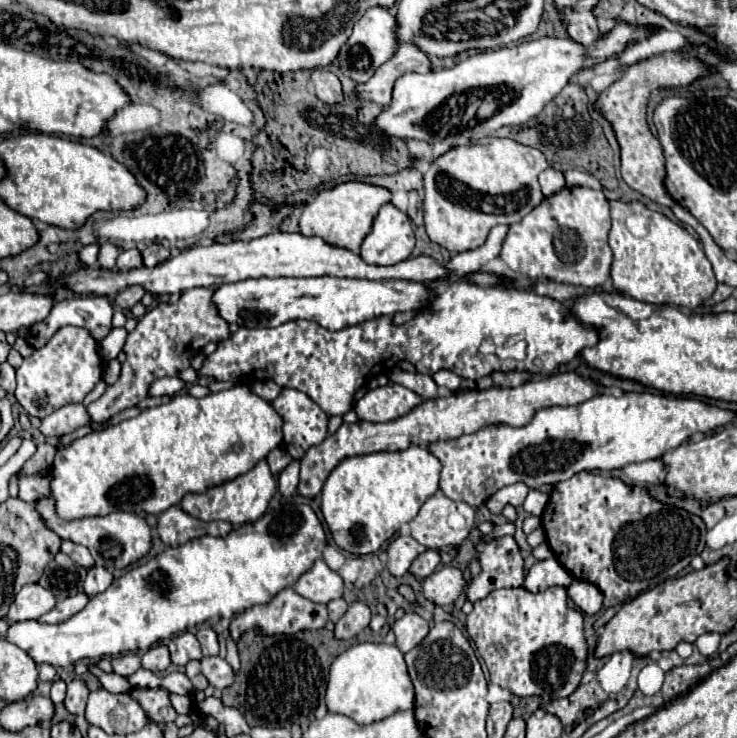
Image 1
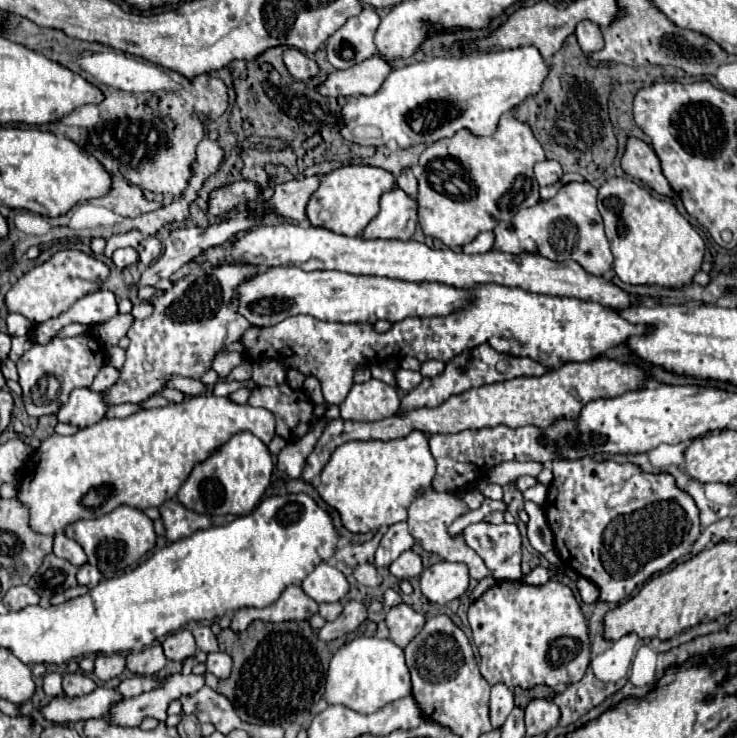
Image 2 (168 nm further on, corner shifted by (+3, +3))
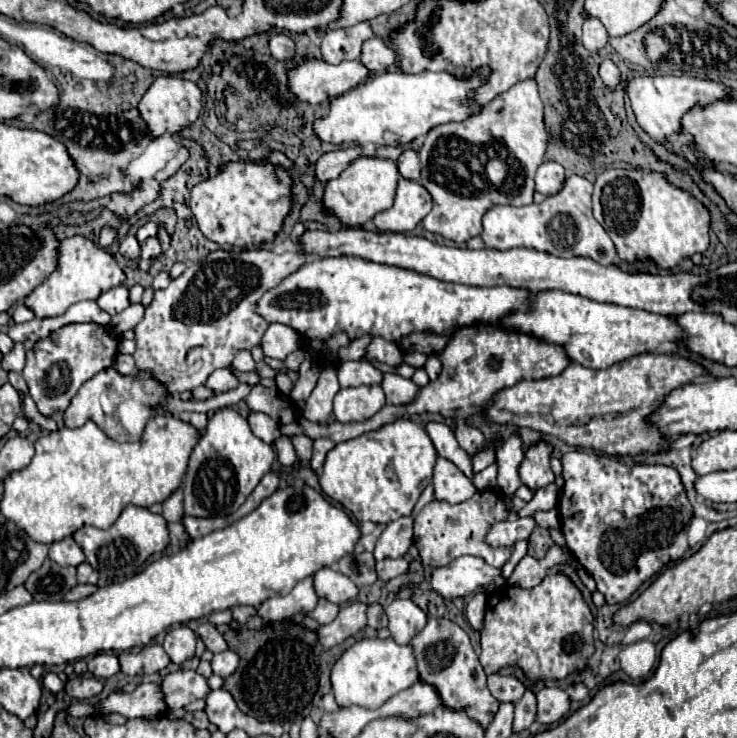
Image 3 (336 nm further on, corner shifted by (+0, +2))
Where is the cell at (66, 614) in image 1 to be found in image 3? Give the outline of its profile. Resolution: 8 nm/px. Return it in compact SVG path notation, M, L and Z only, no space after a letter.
M76 585L64 595L64 601L80 601L80 599L92 595L94 591L96 591L96 585Z

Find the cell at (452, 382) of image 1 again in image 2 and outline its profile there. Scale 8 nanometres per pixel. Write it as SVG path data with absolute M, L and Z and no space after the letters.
M429 360L429 362L423 362L421 364L421 374L425 376L425 378L435 378L435 376L439 376L441 372L445 370L445 364L443 362L439 362L439 360Z

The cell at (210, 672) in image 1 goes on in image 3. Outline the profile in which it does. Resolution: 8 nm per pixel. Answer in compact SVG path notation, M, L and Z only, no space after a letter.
M230 649L224 651L224 653L216 653L214 659L212 659L212 669L216 675L220 677L230 677L234 671L236 671L236 665L238 665L240 657L236 657L236 653L232 653Z

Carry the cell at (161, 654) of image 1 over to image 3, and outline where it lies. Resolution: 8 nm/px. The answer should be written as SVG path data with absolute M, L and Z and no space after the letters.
M148 645L140 653L120 653L120 667L130 677L152 675L170 665L170 657L162 649L162 645Z

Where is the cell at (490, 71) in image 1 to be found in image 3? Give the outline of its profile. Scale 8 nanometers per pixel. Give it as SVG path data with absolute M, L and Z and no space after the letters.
M490 67L476 69L470 77L456 77L446 71L432 73L422 71L418 75L408 75L402 71L386 71L380 75L372 75L364 85L358 85L356 89L336 97L330 101L330 111L324 119L314 121L316 135L326 143L350 143L350 145L362 145L366 141L374 141L382 147L398 147L408 145L420 135L428 135L434 127L450 121L466 121L470 115L476 115L482 111L482 105L476 103L476 91L488 81Z

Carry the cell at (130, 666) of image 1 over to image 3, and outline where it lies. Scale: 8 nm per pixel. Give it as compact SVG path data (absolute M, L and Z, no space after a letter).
M100 653L88 659L88 671L96 677L96 679L110 679L112 675L116 675L120 671L120 663L118 663L118 655L114 653Z

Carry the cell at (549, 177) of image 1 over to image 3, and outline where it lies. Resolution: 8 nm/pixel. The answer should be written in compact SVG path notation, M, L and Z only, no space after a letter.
M544 161L536 173L536 191L544 195L556 195L564 185L564 167L554 161Z

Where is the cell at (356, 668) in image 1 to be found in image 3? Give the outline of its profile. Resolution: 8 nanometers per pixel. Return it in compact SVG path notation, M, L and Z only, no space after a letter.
M362 639L348 647L332 667L332 689L336 703L360 705L366 709L382 707L396 693L412 687L418 681L412 647L398 645L394 639Z

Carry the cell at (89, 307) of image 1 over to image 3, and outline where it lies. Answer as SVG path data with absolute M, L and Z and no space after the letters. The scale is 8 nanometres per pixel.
M118 285L118 287L112 287L108 291L104 291L98 299L96 299L98 307L104 309L106 313L110 313L112 317L118 315L120 311L124 311L130 301L128 301L128 289L124 285Z

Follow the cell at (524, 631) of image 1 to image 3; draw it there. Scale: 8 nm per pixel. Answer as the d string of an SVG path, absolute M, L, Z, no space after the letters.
M562 573L544 577L542 583L538 583L532 589L516 587L516 585L502 585L498 587L486 605L486 617L484 627L480 631L482 635L482 651L480 651L480 663L486 671L486 675L498 673L504 667L520 667L528 679L564 679L570 673L584 667L584 663L594 653L594 617L584 603L580 591L576 585Z

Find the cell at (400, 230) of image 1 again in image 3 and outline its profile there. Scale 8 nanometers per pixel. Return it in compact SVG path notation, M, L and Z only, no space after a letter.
M398 181L398 191L394 197L394 205L386 211L380 211L374 217L374 225L378 231L394 231L394 233L410 233L432 209L432 199L428 191L414 181Z

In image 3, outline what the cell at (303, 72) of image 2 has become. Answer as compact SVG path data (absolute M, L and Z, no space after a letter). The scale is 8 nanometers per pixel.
M280 33L270 39L270 51L272 51L272 57L278 61L294 61L296 45L288 35Z

